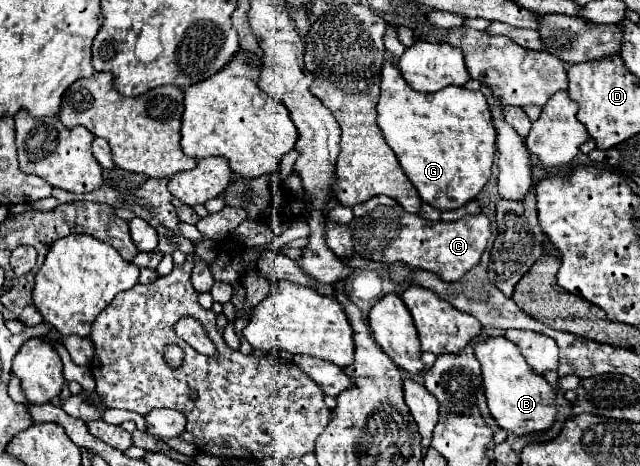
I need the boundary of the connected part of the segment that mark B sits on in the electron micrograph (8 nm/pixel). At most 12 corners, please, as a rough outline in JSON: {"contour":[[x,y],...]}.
{"contour":[[504,336],[474,346],[488,408],[518,436],[556,420],[554,388]]}

